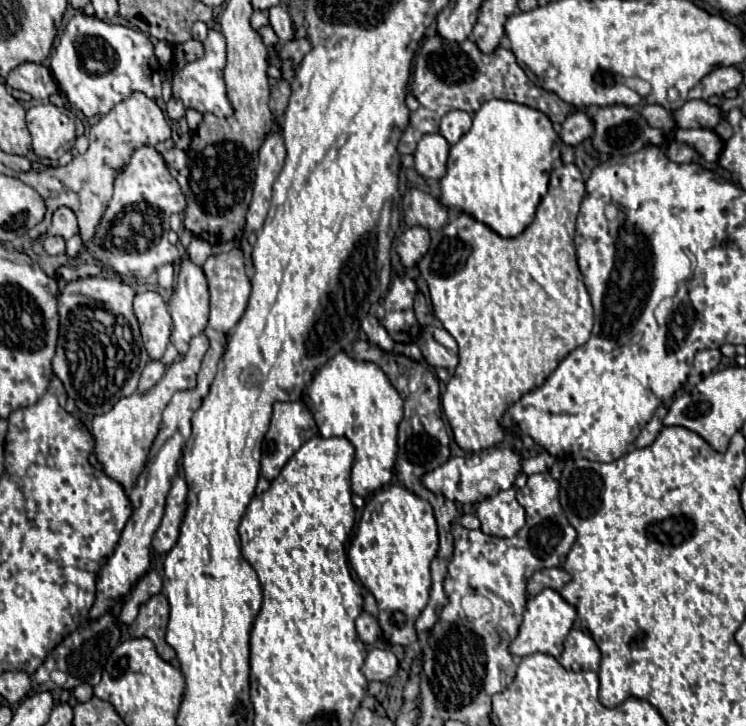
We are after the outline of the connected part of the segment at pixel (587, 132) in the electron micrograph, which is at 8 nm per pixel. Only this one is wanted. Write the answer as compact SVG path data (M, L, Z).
M576 111L568 115L568 119L562 123L558 135L566 145L572 145L572 147L580 145L584 139L592 135L592 121L584 111Z

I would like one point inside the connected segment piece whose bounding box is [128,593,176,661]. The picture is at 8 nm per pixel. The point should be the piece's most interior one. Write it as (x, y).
(151, 622)

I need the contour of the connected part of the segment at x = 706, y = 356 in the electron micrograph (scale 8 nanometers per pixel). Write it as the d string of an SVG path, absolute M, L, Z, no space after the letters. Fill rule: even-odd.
M704 349L695 355L693 366L700 375L708 375L716 365L719 365L720 359L720 349Z

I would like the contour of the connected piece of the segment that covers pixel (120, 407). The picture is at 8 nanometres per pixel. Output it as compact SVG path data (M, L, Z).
M204 333L194 337L190 341L190 351L186 353L186 357L182 357L178 363L172 363L154 389L150 389L146 395L134 393L132 397L124 397L114 405L112 411L108 411L100 417L94 417L94 421L92 421L94 453L104 467L104 473L110 479L118 481L126 491L130 491L136 485L140 473L146 469L146 461L148 461L152 443L162 425L162 411L172 401L172 395L176 391L188 391L188 389L196 387L196 375L200 371L208 345L210 345L210 341Z

